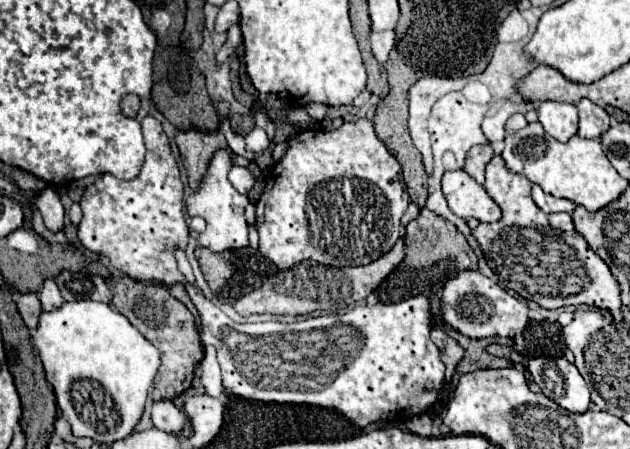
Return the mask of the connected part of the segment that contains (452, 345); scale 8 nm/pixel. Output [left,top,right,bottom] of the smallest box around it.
[431,327,465,381]

